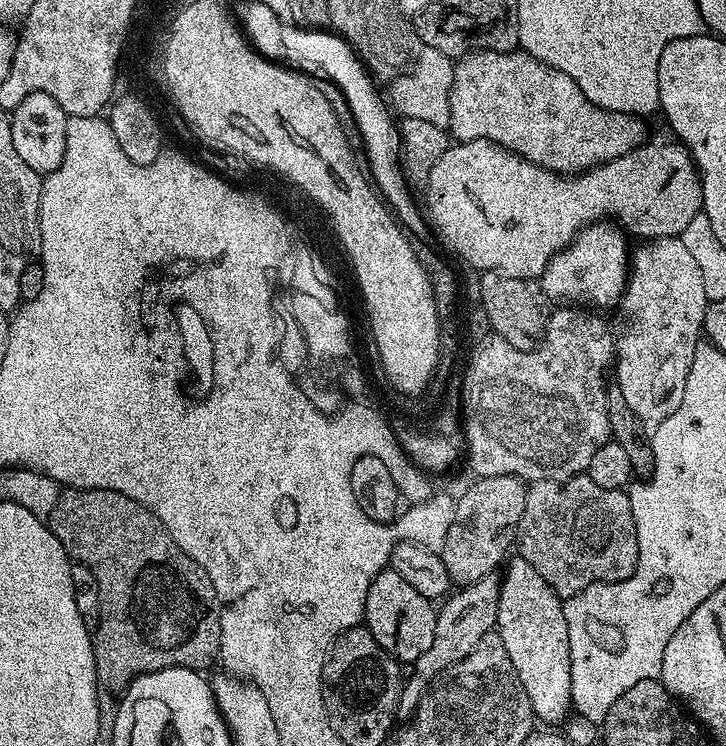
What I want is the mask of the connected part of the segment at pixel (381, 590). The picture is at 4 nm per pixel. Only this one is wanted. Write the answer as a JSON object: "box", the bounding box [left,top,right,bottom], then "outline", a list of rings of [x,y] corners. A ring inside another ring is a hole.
{"box":[364,570,437,662],"outline":[[[385,570],[372,580],[364,603],[364,620],[369,632],[397,661],[414,662],[434,642],[437,609],[406,580],[399,570]]]}

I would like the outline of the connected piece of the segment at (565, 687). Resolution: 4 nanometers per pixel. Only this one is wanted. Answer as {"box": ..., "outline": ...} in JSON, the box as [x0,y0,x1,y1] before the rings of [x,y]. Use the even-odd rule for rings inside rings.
{"box":[495,554,573,726],"outline":[[[519,554],[513,555],[507,561],[502,572],[495,631],[500,633],[502,646],[506,646],[506,654],[510,654],[510,662],[520,675],[520,681],[526,690],[526,698],[530,698],[533,717],[537,721],[545,720],[548,723],[545,725],[556,726],[552,724],[558,723],[560,719],[563,721],[573,711],[570,634],[566,626],[564,604],[561,597],[557,596],[556,591],[546,582],[546,578],[542,578],[542,574],[534,570],[531,562]]]}

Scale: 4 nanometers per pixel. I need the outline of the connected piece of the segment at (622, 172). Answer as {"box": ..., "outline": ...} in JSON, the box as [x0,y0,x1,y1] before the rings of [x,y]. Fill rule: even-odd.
{"box":[426,140,704,281],"outline":[[[491,140],[456,142],[447,148],[438,162],[434,162],[430,170],[426,212],[435,231],[448,239],[449,246],[466,263],[479,270],[506,269],[509,276],[535,281],[543,276],[556,253],[567,248],[572,239],[593,221],[604,222],[611,218],[625,233],[633,232],[648,240],[680,236],[690,220],[702,212],[704,186],[692,153],[683,144],[672,140],[665,144],[642,143],[618,158],[575,174],[552,172]]]}

